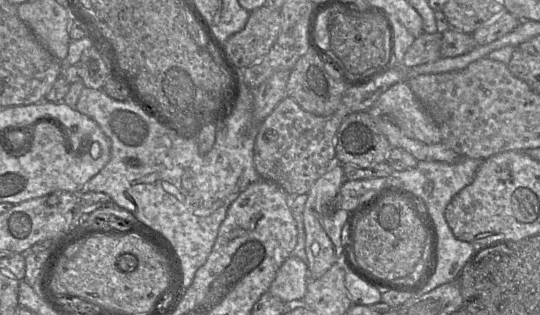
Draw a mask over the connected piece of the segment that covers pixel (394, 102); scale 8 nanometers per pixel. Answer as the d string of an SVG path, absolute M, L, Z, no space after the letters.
M407 82L392 85L378 98L373 109L392 120L409 138L426 144L442 141L439 126Z

